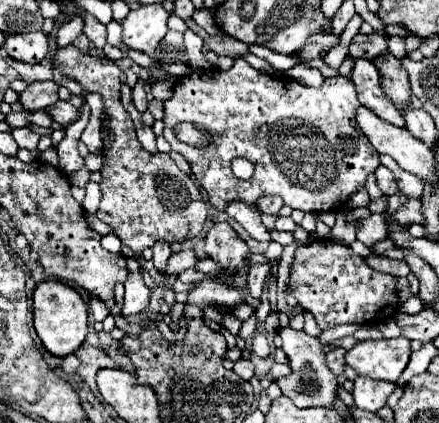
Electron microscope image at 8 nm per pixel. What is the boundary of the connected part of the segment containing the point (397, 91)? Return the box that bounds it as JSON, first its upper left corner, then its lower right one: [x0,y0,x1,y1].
[372,51,410,109]

